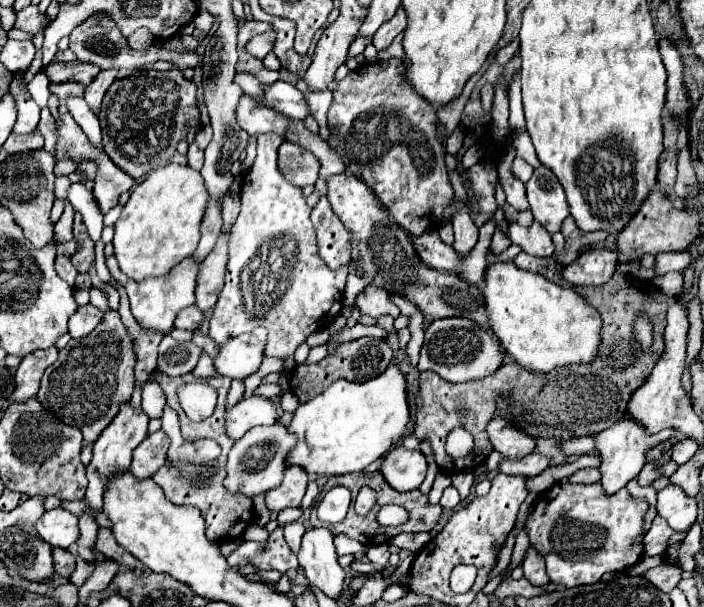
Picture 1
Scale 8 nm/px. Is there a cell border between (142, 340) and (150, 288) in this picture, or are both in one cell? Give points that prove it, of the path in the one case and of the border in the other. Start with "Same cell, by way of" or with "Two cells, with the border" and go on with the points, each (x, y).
Two cells, with the border (123, 286), (129, 296), (131, 313), (133, 313), (137, 325), (141, 329), (157, 331), (157, 333), (161, 333), (164, 336)

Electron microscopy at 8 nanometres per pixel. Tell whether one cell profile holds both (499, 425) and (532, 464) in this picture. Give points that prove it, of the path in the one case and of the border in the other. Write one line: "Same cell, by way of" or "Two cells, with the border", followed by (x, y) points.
Two cells, with the border (503, 458), (507, 458), (508, 460), (523, 460), (523, 457), (526, 457), (527, 455), (530, 455), (532, 452), (535, 451)

